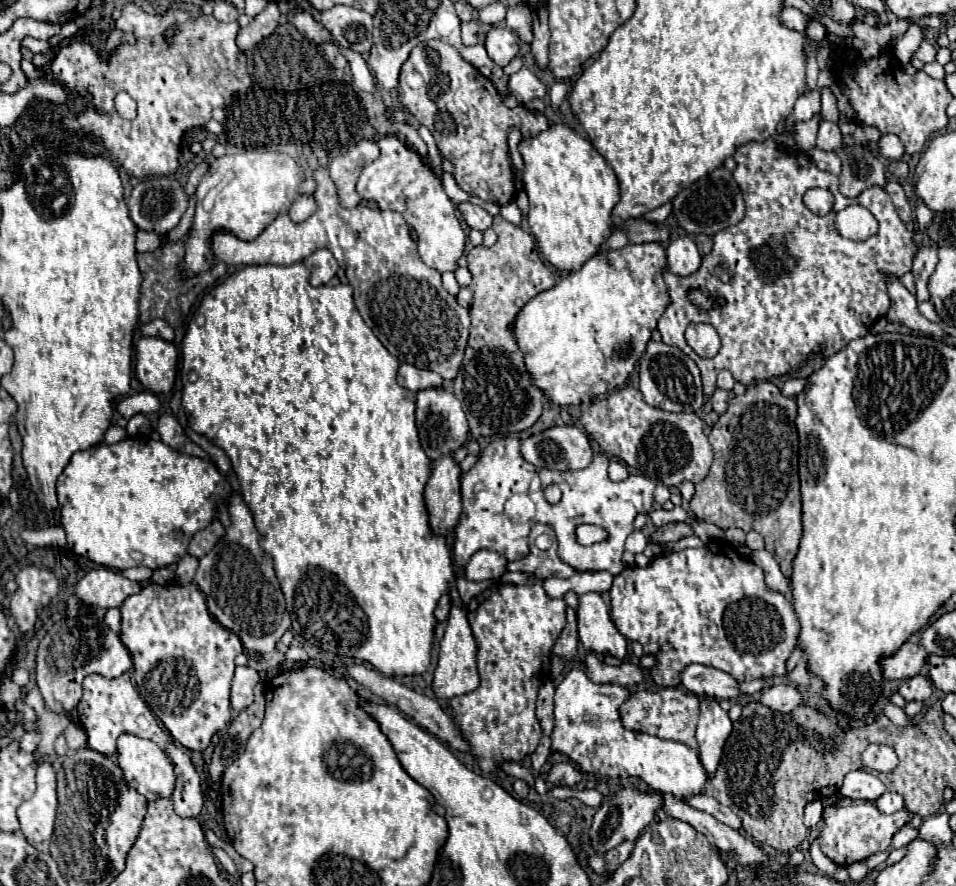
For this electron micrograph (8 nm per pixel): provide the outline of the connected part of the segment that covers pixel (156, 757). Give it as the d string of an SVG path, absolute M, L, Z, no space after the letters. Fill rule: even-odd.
M121 734L117 738L117 764L123 770L123 776L131 788L135 788L147 800L169 798L175 786L175 772L171 762L167 760L165 752L151 740L139 738L135 734Z

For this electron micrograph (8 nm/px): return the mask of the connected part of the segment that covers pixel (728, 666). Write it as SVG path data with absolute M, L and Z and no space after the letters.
M711 542L701 548L667 552L653 558L645 568L627 566L619 576L613 578L609 598L611 622L627 640L641 642L643 650L655 656L657 664L651 668L651 678L657 686L665 688L677 686L679 674L689 664L719 668L729 672L739 682L785 676L785 662L797 646L801 628L791 600L771 590L763 580L763 570L749 558L739 556L727 542Z

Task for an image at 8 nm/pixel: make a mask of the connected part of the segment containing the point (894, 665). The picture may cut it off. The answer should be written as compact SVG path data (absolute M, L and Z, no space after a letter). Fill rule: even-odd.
M909 640L895 654L881 658L879 664L885 680L903 680L917 676L923 670L925 660L927 652L923 650L923 646Z

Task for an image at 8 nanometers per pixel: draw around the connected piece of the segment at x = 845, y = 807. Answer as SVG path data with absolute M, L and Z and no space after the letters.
M851 802L851 804L831 804L823 810L823 826L819 830L821 852L835 860L839 866L849 866L857 860L865 860L875 852L887 850L893 834L911 820L907 810L899 810L895 814L881 814L875 810L873 802Z

